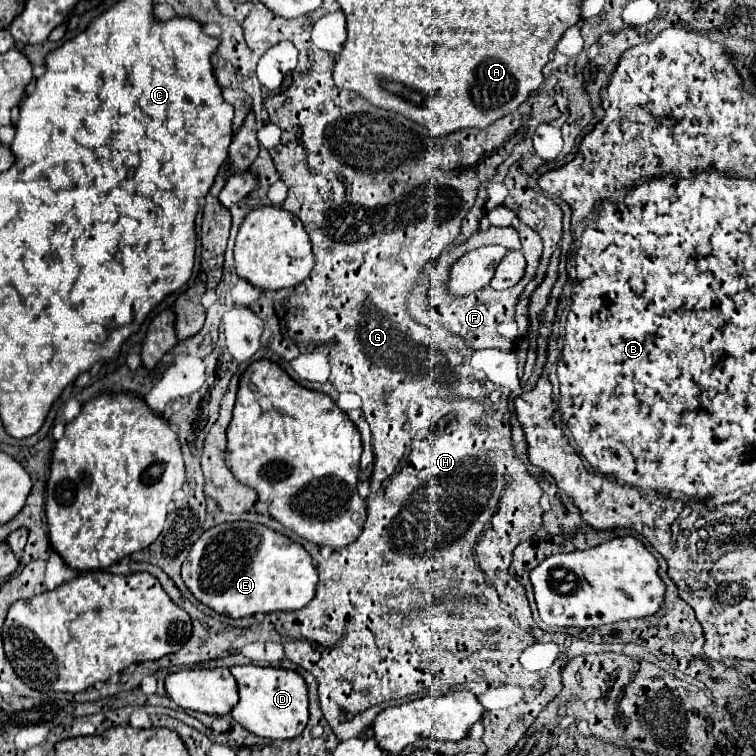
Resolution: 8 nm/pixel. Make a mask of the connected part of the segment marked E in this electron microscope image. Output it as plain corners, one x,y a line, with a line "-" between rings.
228,522
228,524
218,524
218,526
210,528
210,530
206,530
206,532
194,542
194,546
190,548
190,552
188,552
188,556
186,556
184,564
182,564
182,580
184,580
184,584
188,586
188,590
190,590
204,606
208,606
208,608
212,608
214,612
218,612
218,614
222,614
222,616
228,616
228,618
244,618
244,616
254,616
254,614
258,614
258,612
268,614
268,612
276,612
276,610
300,610
300,608
304,608
304,606
314,598
314,590
316,590
316,584
318,584
318,570
316,570
316,566
312,564
310,554
308,554
296,540
292,540
292,538
288,538
288,536
284,536
284,534
280,534
280,532
264,526
264,524
256,524
256,522

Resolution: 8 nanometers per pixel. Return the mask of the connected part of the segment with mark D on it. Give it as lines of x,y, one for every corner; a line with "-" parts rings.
254,664
232,666
230,672
238,682
240,694
240,700
230,714
242,728
270,740
290,740
302,734
308,722
308,690
298,672
272,666
262,668

